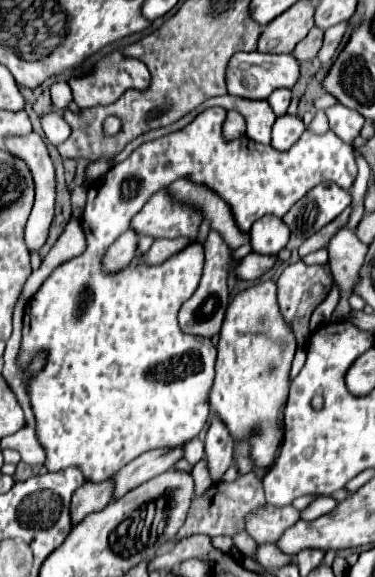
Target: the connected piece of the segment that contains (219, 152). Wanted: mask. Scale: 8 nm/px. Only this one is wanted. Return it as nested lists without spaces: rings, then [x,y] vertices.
[[[210,107],[184,129],[142,143],[122,163],[114,165],[106,175],[94,181],[88,187],[88,199],[80,219],[86,235],[86,251],[58,265],[26,305],[22,329],[24,357],[42,347],[50,351],[46,367],[32,379],[30,385],[30,401],[36,415],[38,437],[46,449],[48,471],[78,467],[82,469],[86,481],[98,483],[120,471],[144,451],[176,447],[182,441],[198,437],[208,421],[208,395],[214,383],[216,347],[208,337],[182,333],[176,321],[180,303],[184,297],[190,297],[200,283],[204,271],[202,245],[190,243],[186,249],[174,253],[160,265],[130,263],[120,271],[106,271],[102,263],[108,247],[130,229],[130,219],[158,189],[168,187],[178,177],[190,177],[196,183],[208,185],[220,197],[228,199],[236,215],[236,223],[240,223],[242,231],[249,232],[250,225],[264,215],[284,217],[294,203],[298,203],[320,183],[330,181],[342,189],[350,189],[356,179],[352,147],[342,143],[342,139],[338,139],[332,131],[322,135],[304,131],[298,143],[294,143],[288,151],[276,151],[274,147],[260,145],[248,137],[224,141],[224,117],[226,111],[222,107]]]

